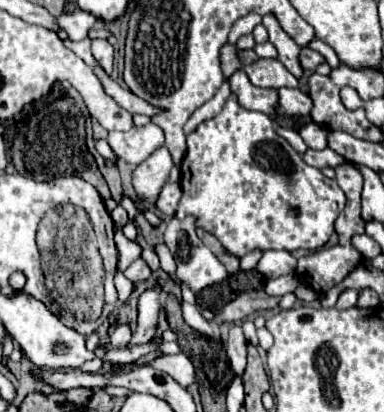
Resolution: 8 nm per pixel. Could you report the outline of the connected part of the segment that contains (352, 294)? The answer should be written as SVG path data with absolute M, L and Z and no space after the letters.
M347 290L347 292L343 292L341 296L339 296L339 300L337 300L337 308L351 308L351 306L355 306L355 302L357 302L357 298L359 298L359 290Z

